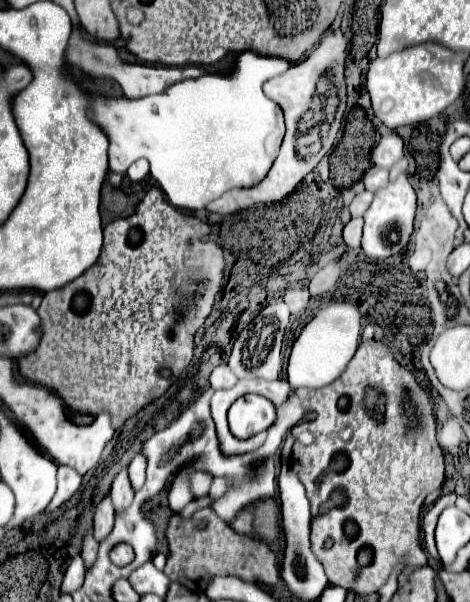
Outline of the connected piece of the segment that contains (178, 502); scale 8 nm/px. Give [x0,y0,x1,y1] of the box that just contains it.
[168,470,194,512]

